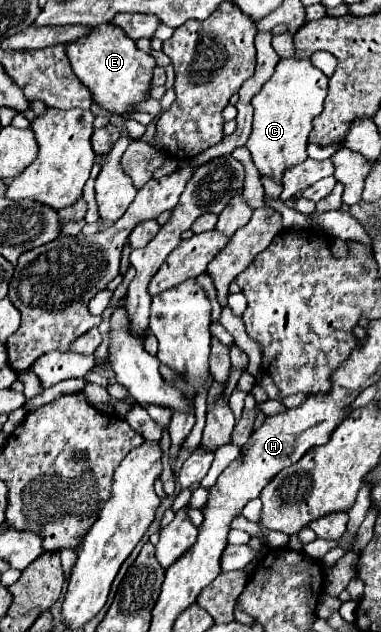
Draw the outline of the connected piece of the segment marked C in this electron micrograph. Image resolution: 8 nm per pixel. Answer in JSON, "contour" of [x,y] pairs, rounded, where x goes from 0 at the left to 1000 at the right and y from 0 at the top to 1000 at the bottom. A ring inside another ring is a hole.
{"contour":[[[735,93],[719,119],[667,150],[667,204],[646,226],[661,242],[661,255],[682,277],[735,286],[745,271],[808,252],[803,229],[819,207],[819,191],[845,176],[845,163],[861,141],[861,122],[819,103],[814,93]]]}

